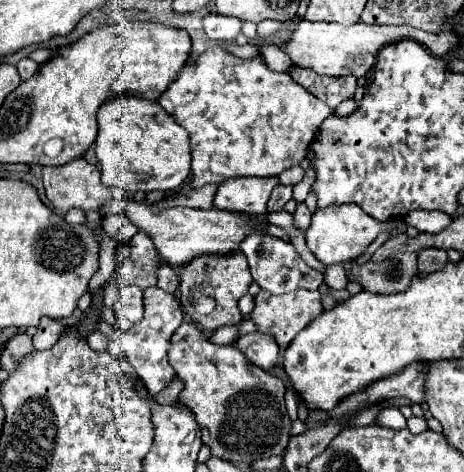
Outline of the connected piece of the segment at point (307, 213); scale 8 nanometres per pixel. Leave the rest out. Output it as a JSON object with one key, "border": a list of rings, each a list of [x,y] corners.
{"border":[[[299,204],[297,206],[297,210],[295,210],[295,226],[299,228],[299,230],[307,230],[307,226],[309,226],[309,222],[311,222],[311,210],[305,206],[305,204]]]}

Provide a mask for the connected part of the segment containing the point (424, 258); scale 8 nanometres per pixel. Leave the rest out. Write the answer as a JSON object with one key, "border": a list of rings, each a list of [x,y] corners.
{"border":[[[423,248],[417,252],[417,268],[419,272],[435,272],[445,268],[447,264],[447,252],[439,248]]]}

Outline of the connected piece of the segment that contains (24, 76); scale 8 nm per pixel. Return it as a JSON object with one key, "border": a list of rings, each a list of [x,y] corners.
{"border":[[[23,58],[23,60],[17,64],[17,68],[19,68],[19,76],[21,76],[21,80],[29,80],[29,78],[37,72],[39,64],[33,62],[31,58]]]}

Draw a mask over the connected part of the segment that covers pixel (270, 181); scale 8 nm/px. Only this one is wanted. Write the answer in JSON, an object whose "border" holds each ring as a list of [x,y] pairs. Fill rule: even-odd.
{"border":[[[233,178],[219,184],[215,208],[227,212],[241,212],[247,216],[267,214],[267,202],[279,178]]]}

